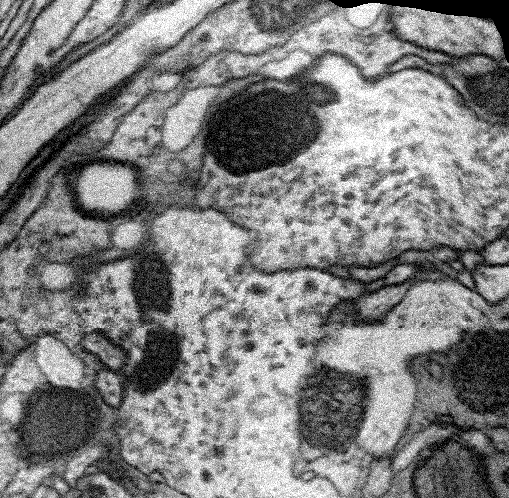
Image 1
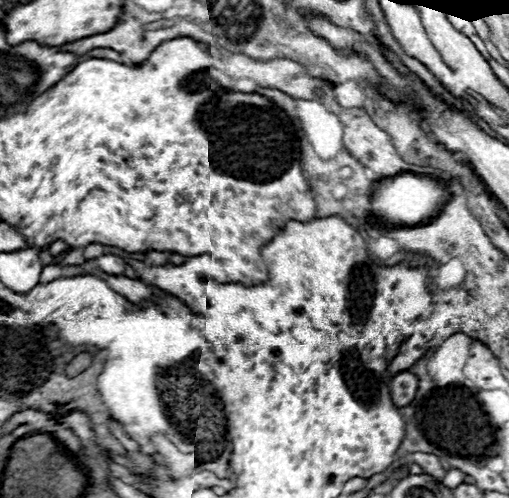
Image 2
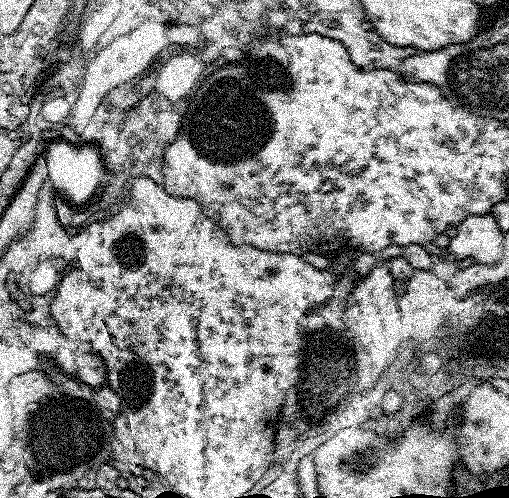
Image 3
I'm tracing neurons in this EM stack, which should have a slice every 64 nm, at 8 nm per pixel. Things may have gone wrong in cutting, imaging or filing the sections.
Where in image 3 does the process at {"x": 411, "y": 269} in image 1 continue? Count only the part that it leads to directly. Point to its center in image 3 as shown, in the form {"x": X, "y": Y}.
{"x": 402, "y": 271}

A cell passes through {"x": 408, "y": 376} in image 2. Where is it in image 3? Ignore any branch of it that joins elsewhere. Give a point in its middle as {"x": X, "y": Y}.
{"x": 108, "y": 401}

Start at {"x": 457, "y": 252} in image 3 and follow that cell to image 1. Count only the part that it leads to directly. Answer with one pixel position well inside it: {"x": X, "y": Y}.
{"x": 494, "y": 283}

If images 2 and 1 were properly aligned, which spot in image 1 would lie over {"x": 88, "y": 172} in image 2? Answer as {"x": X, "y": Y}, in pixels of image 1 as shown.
{"x": 414, "y": 184}

